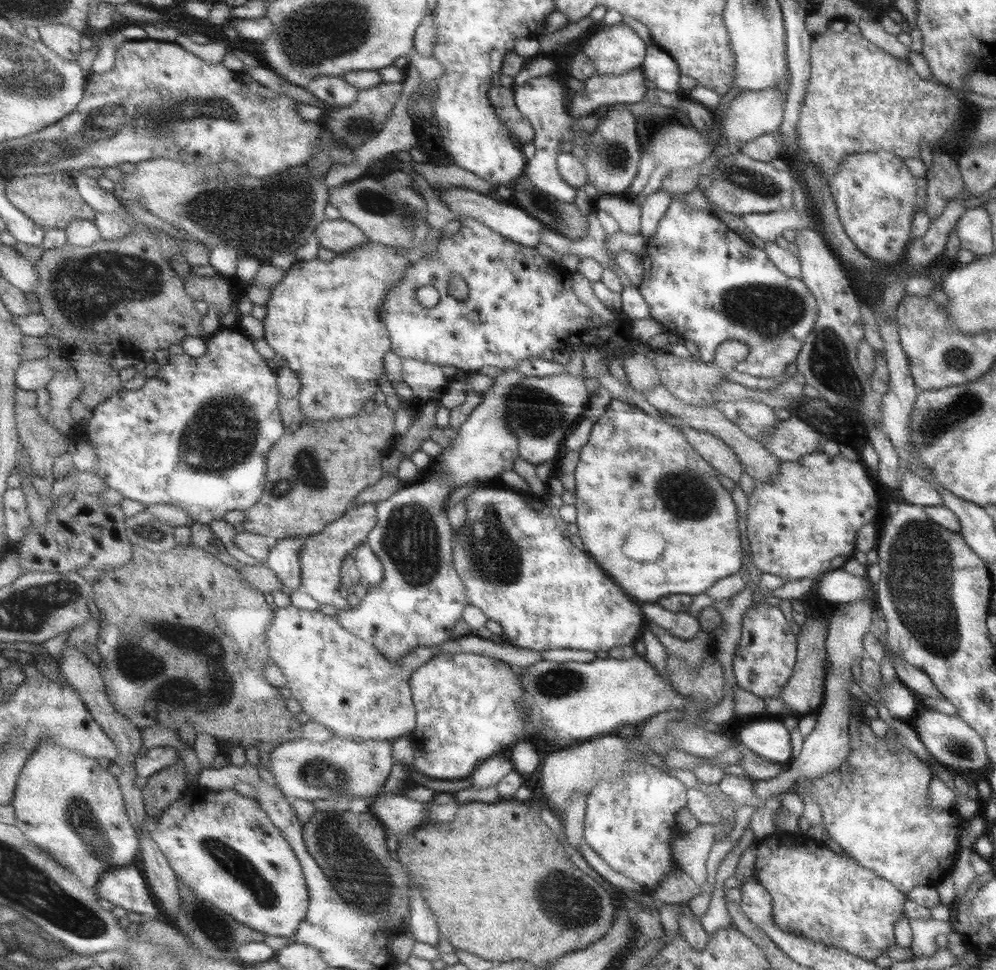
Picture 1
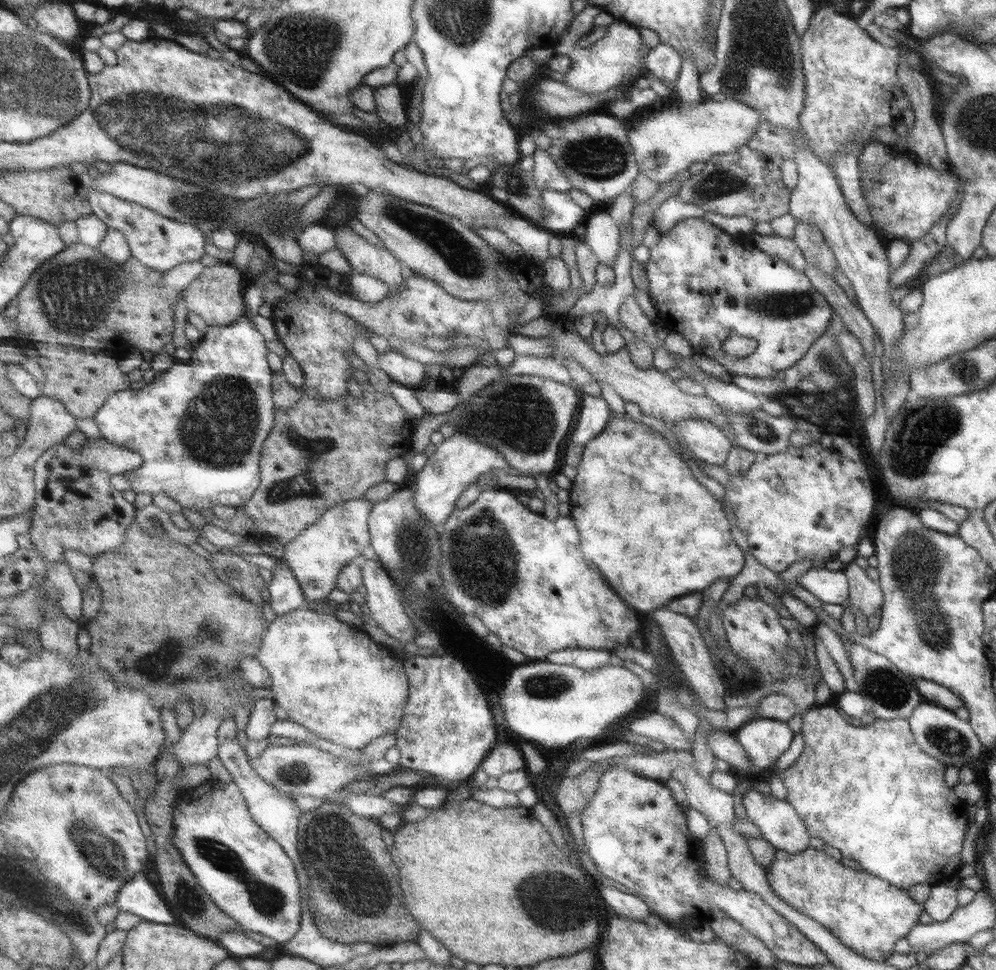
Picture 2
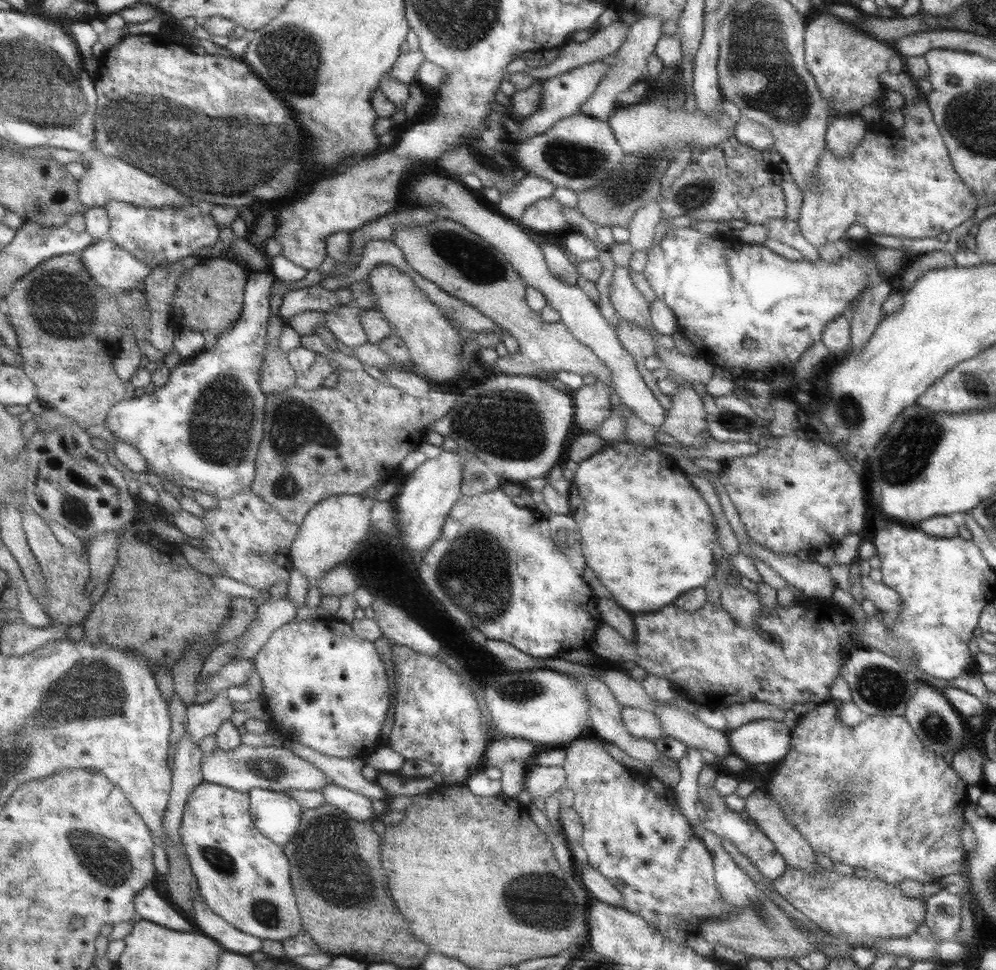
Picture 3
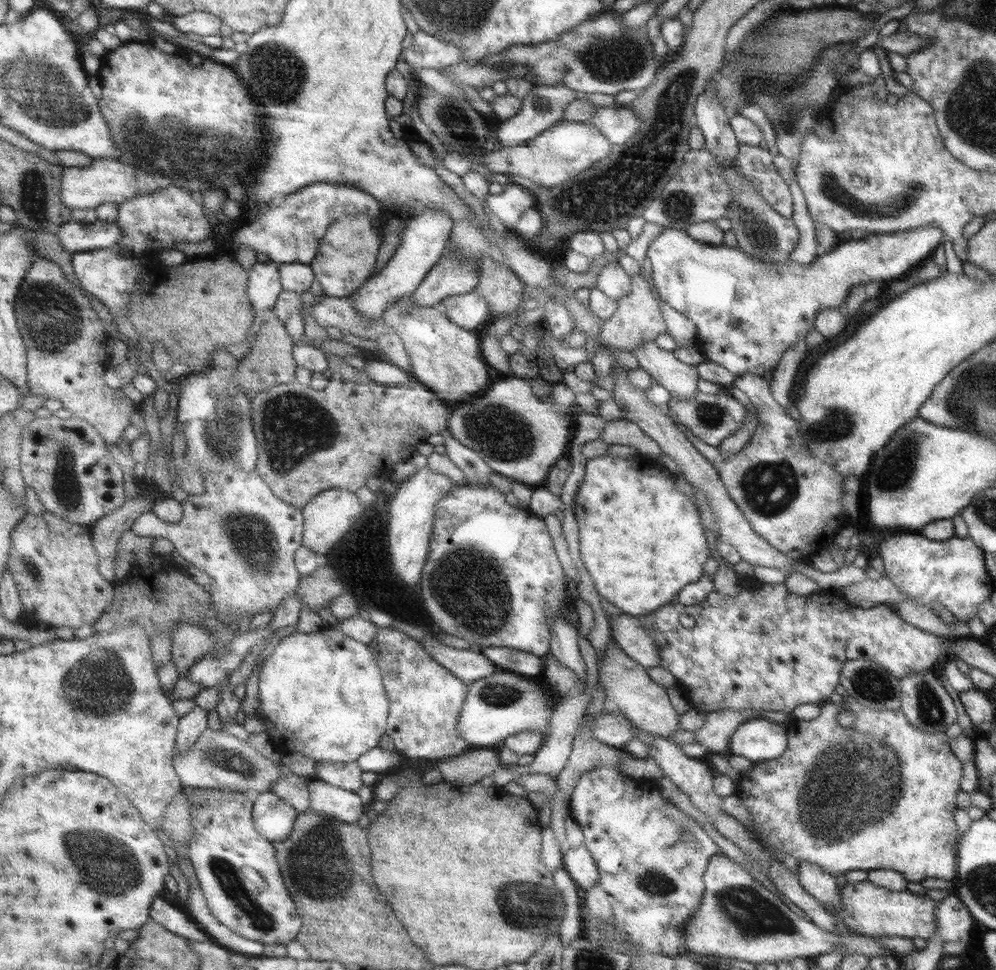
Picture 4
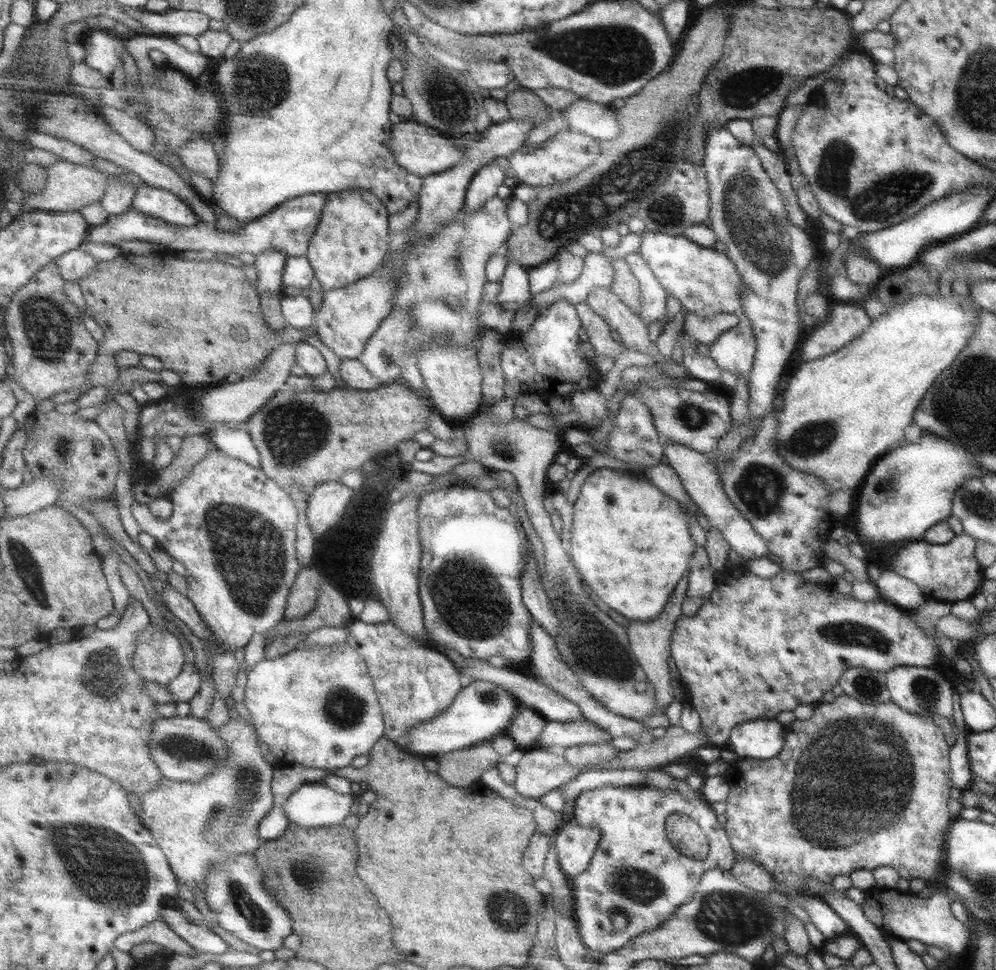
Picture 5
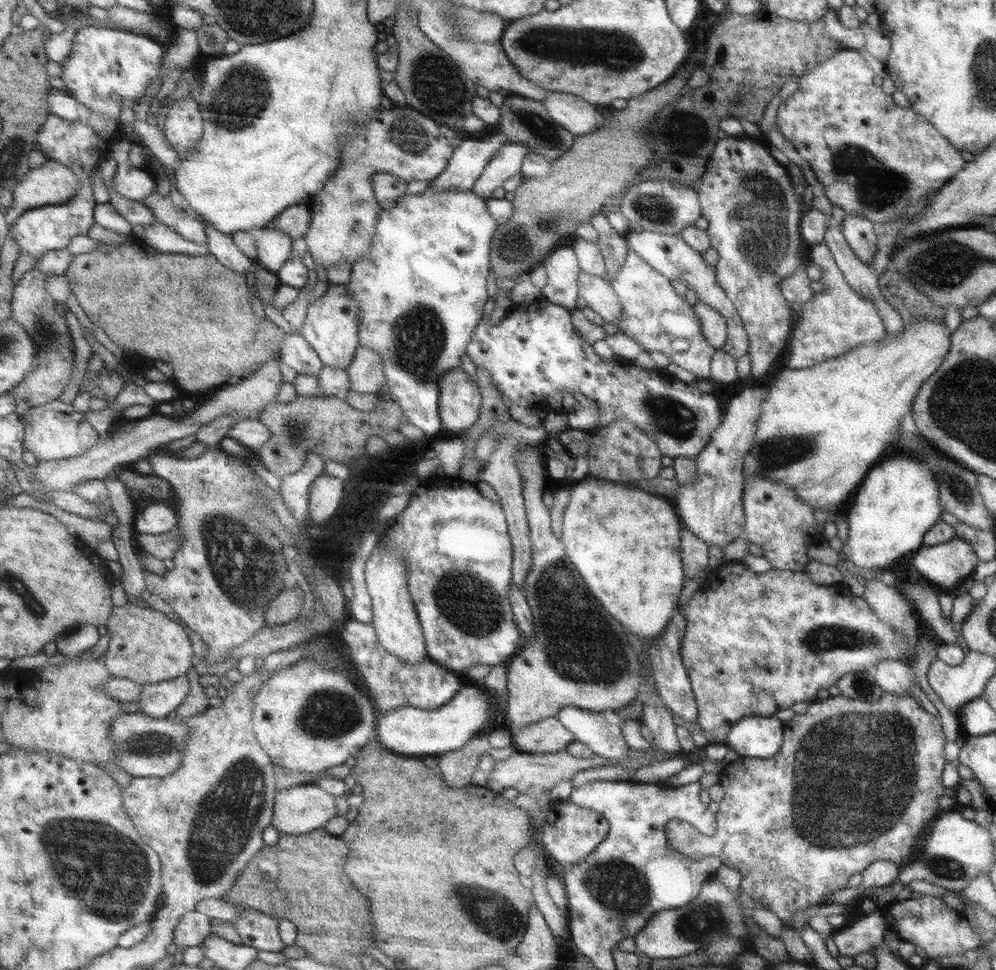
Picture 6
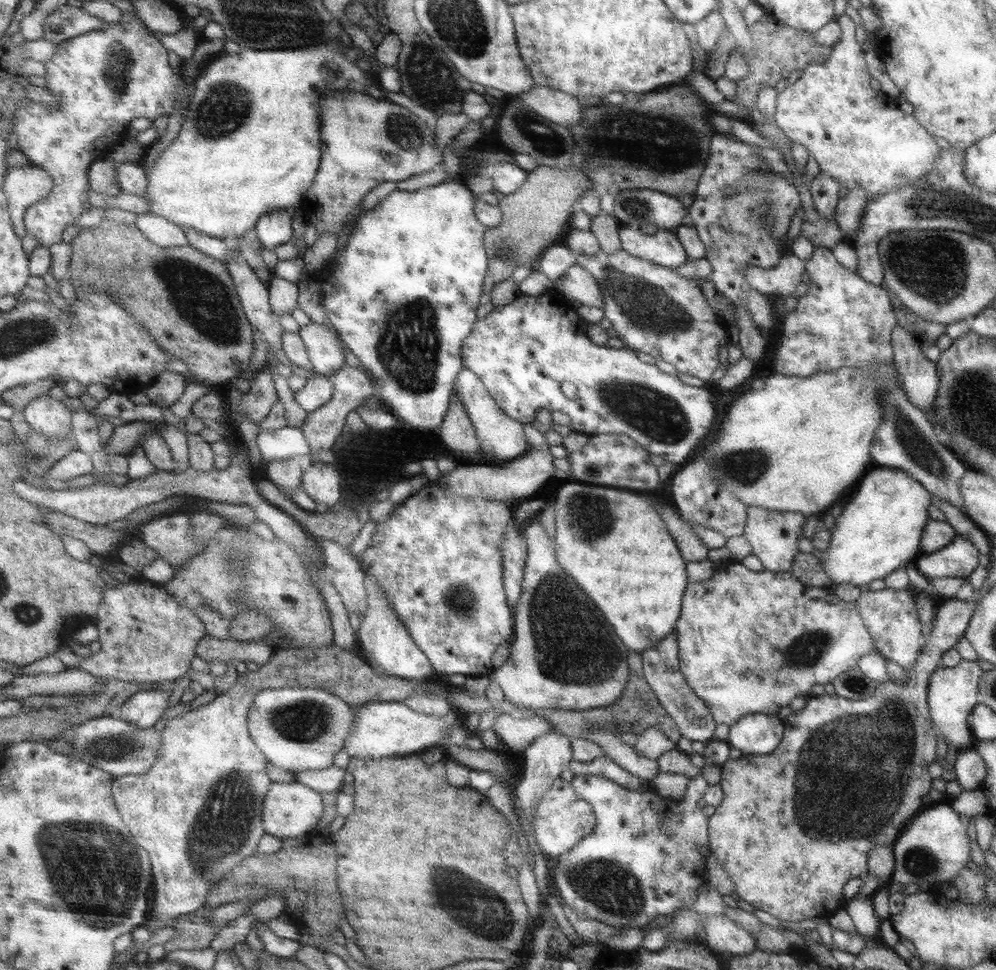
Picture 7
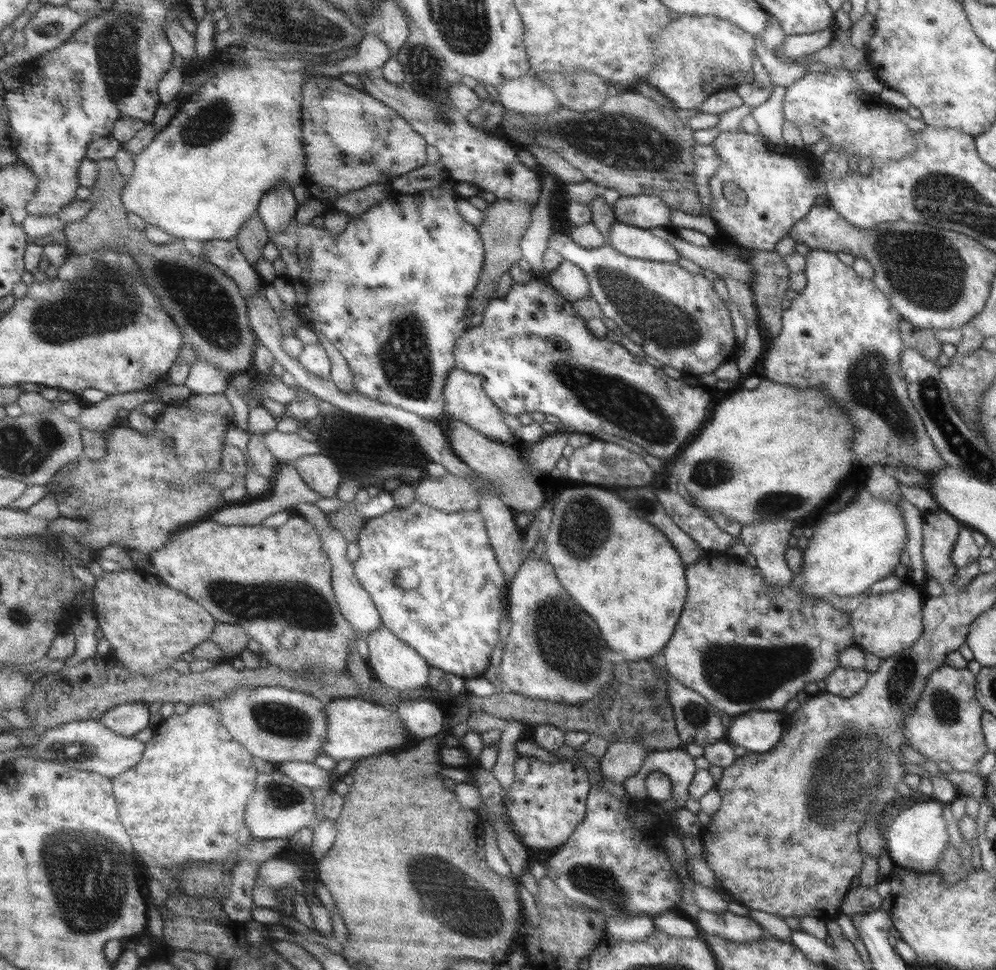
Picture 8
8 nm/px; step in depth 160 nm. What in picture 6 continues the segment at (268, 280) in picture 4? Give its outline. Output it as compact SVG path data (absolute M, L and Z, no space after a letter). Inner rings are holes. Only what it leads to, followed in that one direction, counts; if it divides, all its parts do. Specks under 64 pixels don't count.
M265 227L256 233L260 251L257 261L266 269L279 274L294 254L295 240L276 227Z

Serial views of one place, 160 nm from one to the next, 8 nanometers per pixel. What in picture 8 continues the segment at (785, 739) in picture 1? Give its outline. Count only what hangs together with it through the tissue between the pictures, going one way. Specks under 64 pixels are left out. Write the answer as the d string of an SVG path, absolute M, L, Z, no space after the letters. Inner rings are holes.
M748 711L732 719L727 728L728 741L749 752L772 751L782 739L783 716L780 711Z

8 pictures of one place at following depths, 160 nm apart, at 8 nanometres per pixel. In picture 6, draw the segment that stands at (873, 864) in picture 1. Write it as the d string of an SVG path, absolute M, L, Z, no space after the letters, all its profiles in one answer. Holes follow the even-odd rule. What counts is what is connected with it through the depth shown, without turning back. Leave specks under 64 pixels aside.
M884 693L884 696L875 702L854 700L853 698L831 696L827 699L817 699L809 703L809 709L805 714L795 714L792 720L784 722L783 744L780 751L772 758L750 759L739 757L736 761L726 763L722 768L719 783L725 790L724 798L719 802L717 812L717 831L714 836L704 836L689 822L680 819L668 821L665 826L667 841L671 847L685 856L699 860L705 856L717 856L723 864L738 870L743 875L741 891L743 896L750 896L758 902L762 902L766 909L775 912L783 921L789 921L792 915L810 905L823 904L826 896L838 892L847 887L850 877L857 872L868 868L875 860L891 860L902 867L920 851L922 839L932 827L933 819L941 814L942 809L938 798L944 794L943 770L947 764L944 758L944 745L947 740L942 731L939 718L936 718L918 704L902 706L898 708L896 695ZM828 826L848 826L844 830L826 830Z

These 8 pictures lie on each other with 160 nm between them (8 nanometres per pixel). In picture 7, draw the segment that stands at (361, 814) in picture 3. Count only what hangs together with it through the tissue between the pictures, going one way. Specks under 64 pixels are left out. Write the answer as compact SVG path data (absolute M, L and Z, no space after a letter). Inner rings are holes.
M300 781L274 782L265 802L265 825L269 834L285 838L300 838L314 832L326 814L324 794Z

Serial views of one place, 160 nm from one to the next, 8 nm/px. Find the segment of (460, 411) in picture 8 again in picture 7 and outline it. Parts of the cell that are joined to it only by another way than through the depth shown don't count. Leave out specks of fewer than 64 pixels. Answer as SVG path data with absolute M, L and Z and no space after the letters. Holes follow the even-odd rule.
M466 367L461 372L457 383L456 394L465 400L466 408L473 418L474 428L477 432L480 448L483 457L487 458L486 464L504 464L510 462L519 456L522 456L526 450L531 448L526 435L524 435L524 424L510 418L507 414L498 408L496 401L490 396L484 383L478 378L478 375L471 368Z

